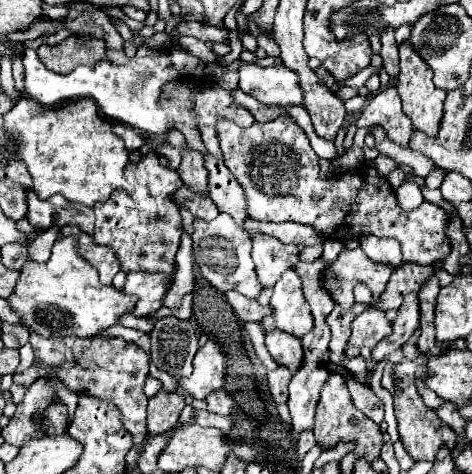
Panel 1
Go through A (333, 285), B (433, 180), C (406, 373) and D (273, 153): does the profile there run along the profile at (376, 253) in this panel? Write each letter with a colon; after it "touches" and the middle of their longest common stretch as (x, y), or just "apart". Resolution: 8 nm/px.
A: touches (373, 260)
B: apart
C: apart
D: touches (388, 237)

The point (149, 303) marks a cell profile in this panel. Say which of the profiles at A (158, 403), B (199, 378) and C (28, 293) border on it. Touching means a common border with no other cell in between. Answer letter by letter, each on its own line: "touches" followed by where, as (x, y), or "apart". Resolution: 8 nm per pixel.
A: apart
B: apart
C: touches (136, 301)

